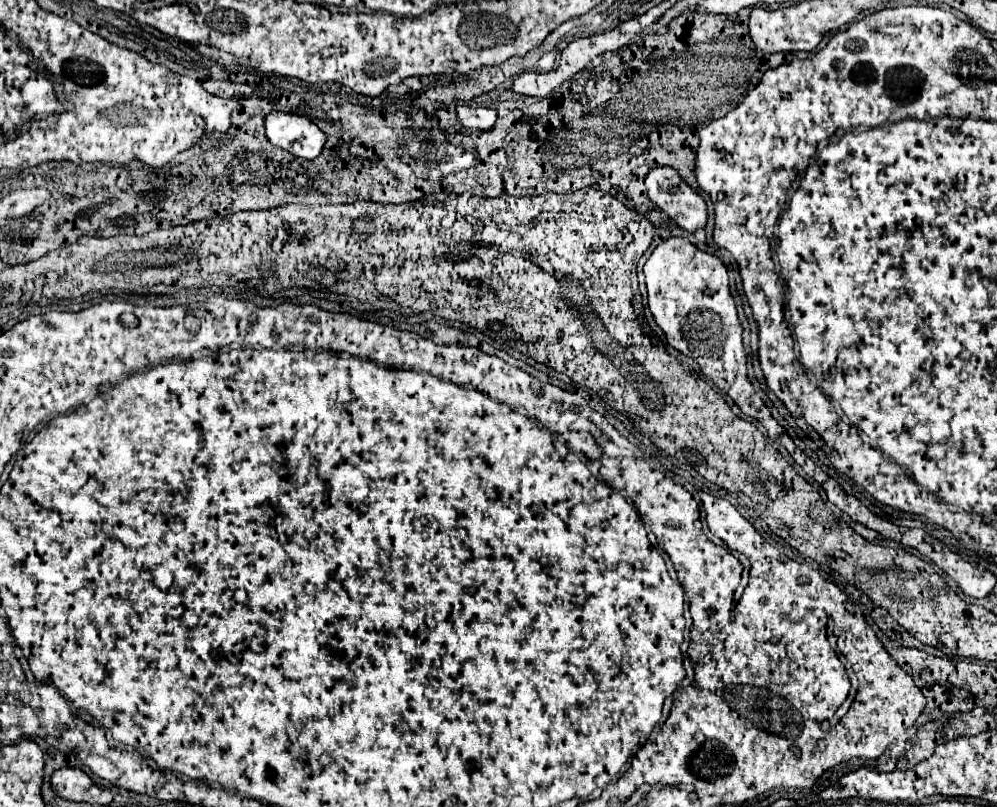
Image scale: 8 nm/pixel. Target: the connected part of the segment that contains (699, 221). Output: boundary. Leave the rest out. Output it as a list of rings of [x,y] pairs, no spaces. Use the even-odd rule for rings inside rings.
[[[655,167],[645,177],[649,199],[675,221],[681,229],[693,233],[707,223],[707,205],[671,167]]]

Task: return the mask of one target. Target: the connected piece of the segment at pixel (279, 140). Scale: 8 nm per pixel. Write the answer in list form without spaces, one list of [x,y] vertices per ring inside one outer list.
[[[273,111],[265,117],[265,127],[273,145],[307,161],[313,161],[327,141],[327,135],[311,119],[293,113]]]

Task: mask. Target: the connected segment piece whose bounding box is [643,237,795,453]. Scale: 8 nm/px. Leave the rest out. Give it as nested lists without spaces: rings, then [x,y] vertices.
[[[675,237],[657,245],[643,267],[647,279],[649,309],[663,329],[667,343],[681,351],[683,355],[697,361],[703,375],[723,377],[729,383],[727,395],[737,403],[737,407],[747,415],[757,419],[769,433],[769,437],[787,451],[795,451],[795,443],[787,431],[771,417],[769,409],[763,405],[753,385],[747,381],[747,355],[741,343],[743,327],[737,319],[735,301],[729,293],[727,267],[715,255],[697,249],[687,239]]]

